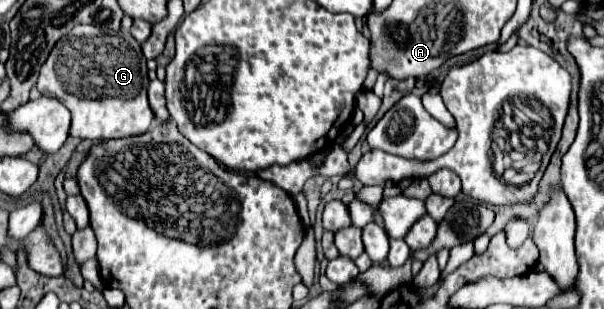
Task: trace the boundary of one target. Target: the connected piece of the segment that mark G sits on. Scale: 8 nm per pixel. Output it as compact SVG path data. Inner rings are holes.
M76 25L56 43L40 69L38 91L62 101L72 113L70 137L118 139L142 135L152 127L154 113L146 99L148 69L140 43L126 31L108 31L98 25ZM110 95L110 97L88 97Z

